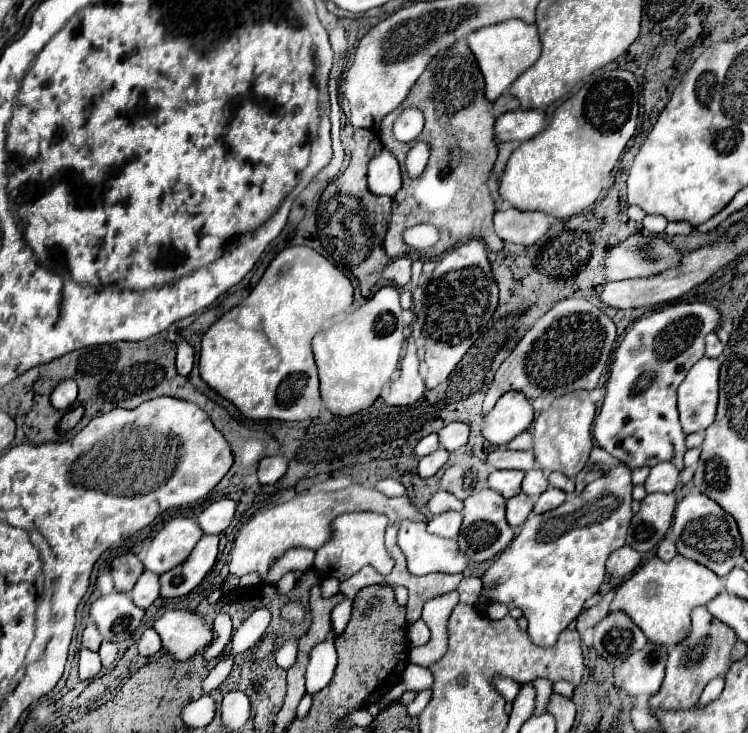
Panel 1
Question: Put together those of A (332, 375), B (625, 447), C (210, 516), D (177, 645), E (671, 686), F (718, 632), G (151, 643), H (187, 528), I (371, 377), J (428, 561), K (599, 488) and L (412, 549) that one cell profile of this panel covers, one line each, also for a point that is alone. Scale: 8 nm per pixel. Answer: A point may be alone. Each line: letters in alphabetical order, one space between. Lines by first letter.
A I
B
C
D
E F
G
H
J L
K

